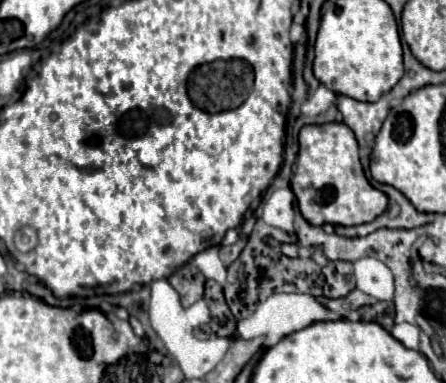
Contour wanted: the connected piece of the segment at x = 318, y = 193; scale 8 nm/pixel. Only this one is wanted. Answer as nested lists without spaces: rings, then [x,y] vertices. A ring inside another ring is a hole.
[[[344,123],[304,125],[300,129],[300,151],[290,187],[298,199],[304,219],[312,225],[362,225],[386,211],[388,197],[374,189],[364,177],[358,143]]]

